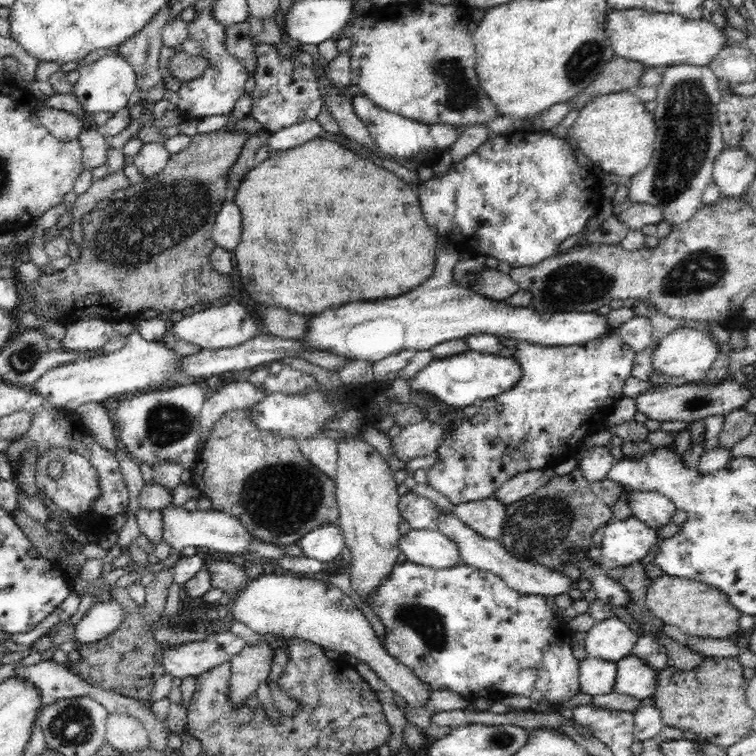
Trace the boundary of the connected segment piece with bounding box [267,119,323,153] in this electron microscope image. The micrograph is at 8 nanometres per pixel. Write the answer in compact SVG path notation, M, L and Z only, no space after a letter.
M316 119L306 120L305 122L294 124L294 126L277 130L268 137L269 152L302 146L305 142L318 138L322 131L323 129L319 126Z

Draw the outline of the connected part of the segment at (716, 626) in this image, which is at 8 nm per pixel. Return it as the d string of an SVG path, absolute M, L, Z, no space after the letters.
M660 575L647 589L646 605L660 621L678 626L687 635L704 638L733 639L739 629L741 613L728 602L727 596L720 590L707 584L684 578Z

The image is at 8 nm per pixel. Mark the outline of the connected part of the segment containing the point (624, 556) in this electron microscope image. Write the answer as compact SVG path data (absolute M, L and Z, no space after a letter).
M633 515L608 522L601 544L602 564L606 570L630 566L655 550L657 532Z

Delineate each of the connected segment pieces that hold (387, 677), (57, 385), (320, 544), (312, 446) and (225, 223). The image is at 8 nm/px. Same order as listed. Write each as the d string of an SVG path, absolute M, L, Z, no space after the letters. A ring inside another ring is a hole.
M260 575L258 579L249 581L240 596L232 602L234 618L246 624L252 632L304 639L315 645L320 644L324 649L329 648L340 654L354 656L357 662L365 662L378 675L380 681L384 681L399 698L403 698L407 706L420 708L431 696L432 690L426 683L422 683L408 666L386 652L372 625L358 610L352 598L330 581L320 577Z
M133 327L134 331L120 350L107 355L88 355L86 358L77 358L70 364L56 366L33 382L33 390L48 399L53 407L75 410L88 402L102 403L110 397L126 392L127 396L130 396L145 391L169 389L176 384L188 384L190 378L179 370L181 357L160 340L148 342L136 329Z
M330 523L312 530L297 542L302 549L304 558L314 558L322 563L331 561L339 556L346 542L339 530L339 526Z
M305 438L297 441L301 453L328 478L335 478L338 462L338 445L332 438Z
M234 200L225 201L218 211L212 230L212 240L216 245L233 253L240 242L242 216Z

